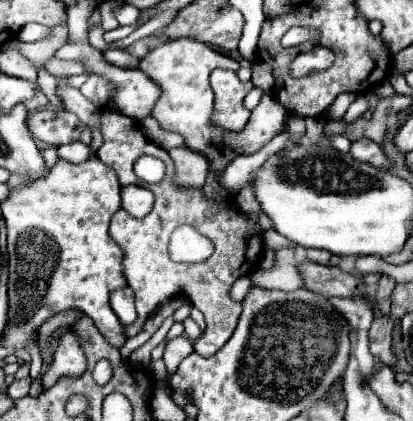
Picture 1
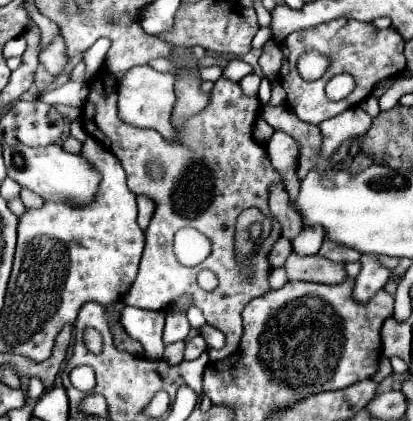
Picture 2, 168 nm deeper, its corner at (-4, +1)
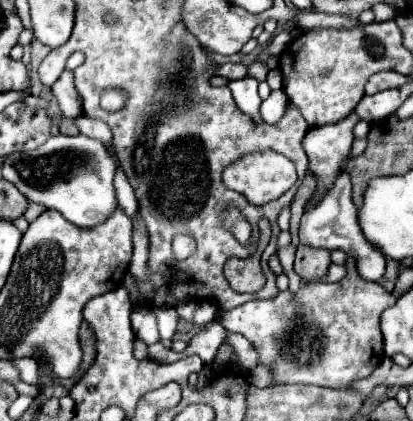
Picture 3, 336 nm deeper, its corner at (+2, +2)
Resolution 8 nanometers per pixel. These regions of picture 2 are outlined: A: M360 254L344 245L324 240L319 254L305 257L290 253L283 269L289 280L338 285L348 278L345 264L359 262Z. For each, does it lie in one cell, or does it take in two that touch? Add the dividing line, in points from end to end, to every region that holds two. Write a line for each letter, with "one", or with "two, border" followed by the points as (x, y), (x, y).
A: two, border (319, 254), (332, 260), (344, 264)

